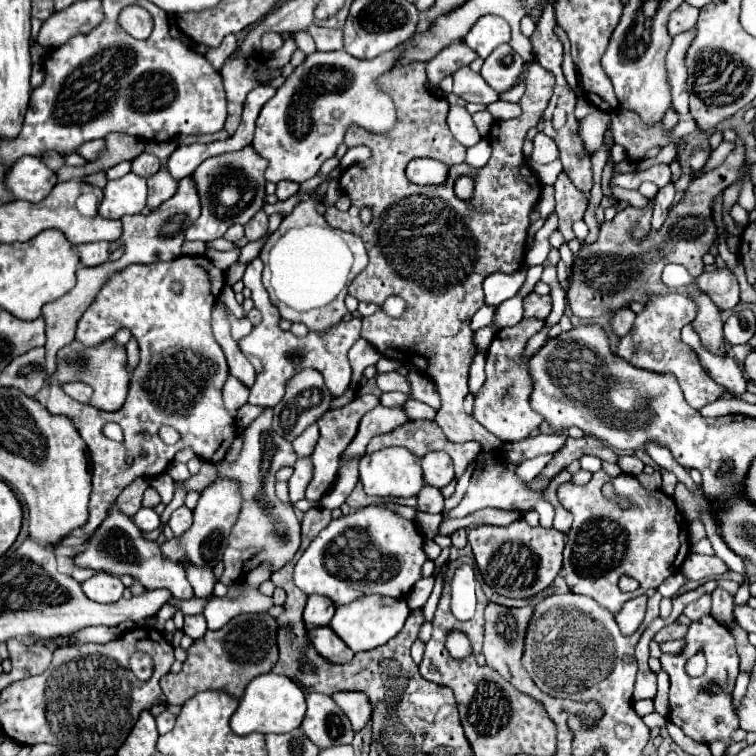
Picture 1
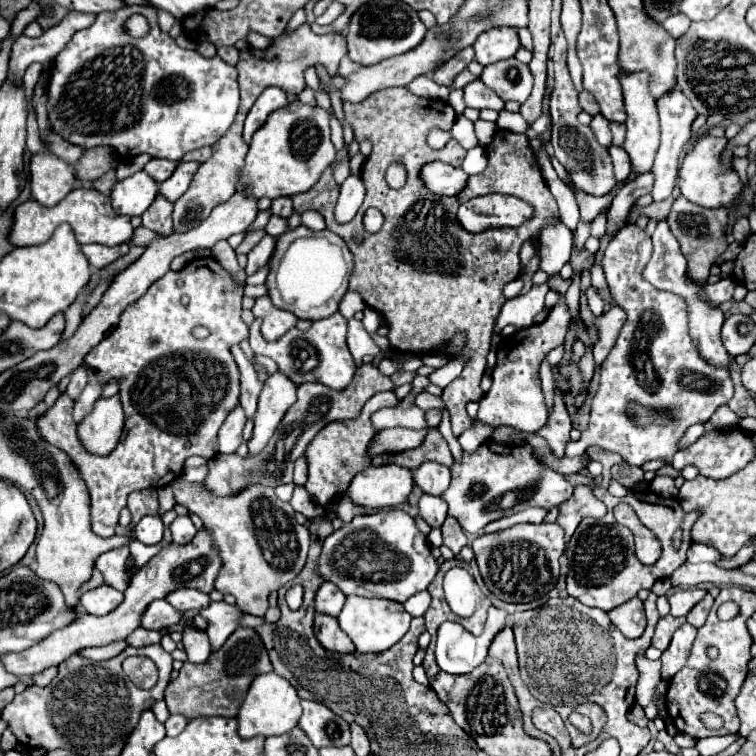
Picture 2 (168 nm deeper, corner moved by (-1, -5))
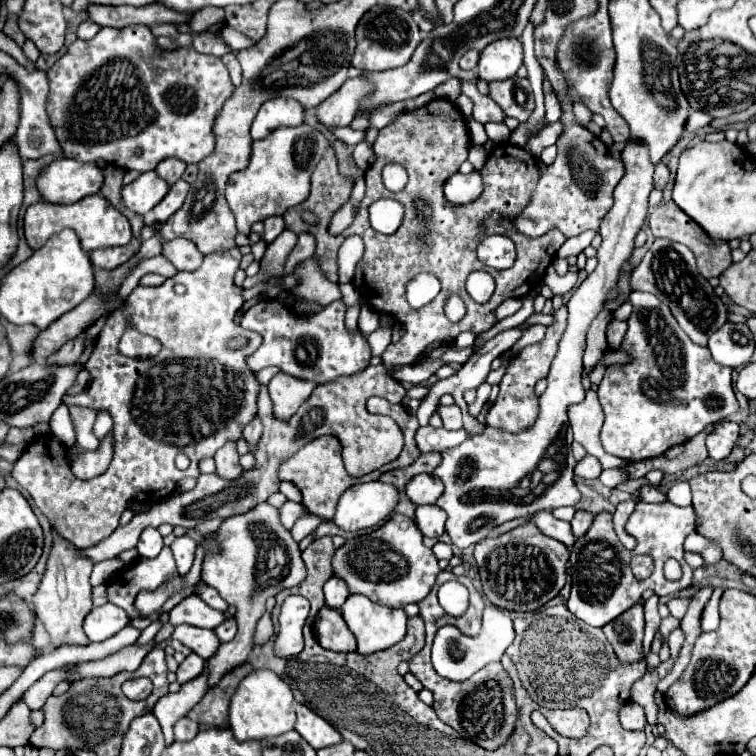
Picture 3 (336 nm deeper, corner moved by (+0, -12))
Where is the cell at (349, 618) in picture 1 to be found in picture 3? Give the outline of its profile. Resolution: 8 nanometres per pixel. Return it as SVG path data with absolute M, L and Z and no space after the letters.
M362 594L348 596L348 600L340 608L340 612L342 612L346 624L350 626L350 630L354 632L354 636L358 640L358 652L360 654L374 654L378 650L390 648L390 646L398 644L406 634L406 612L402 608L382 606L382 604L372 602L370 598L366 598Z

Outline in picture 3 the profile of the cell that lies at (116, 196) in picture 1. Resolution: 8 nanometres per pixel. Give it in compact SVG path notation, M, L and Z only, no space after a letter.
M150 170L122 188L122 200L132 212L144 216L168 194L168 188L168 182Z

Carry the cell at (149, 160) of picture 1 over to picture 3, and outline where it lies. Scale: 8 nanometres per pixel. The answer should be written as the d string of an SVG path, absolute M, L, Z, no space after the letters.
M170 158L170 160L162 160L162 162L156 166L156 172L158 172L166 182L174 184L178 178L182 178L186 166L188 166L188 164L182 164L182 160Z

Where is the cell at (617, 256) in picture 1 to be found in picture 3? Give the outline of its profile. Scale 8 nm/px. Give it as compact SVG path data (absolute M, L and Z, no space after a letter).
M674 202L668 204L660 204L658 208L654 208L654 212L650 214L650 230L656 238L670 238L672 242L682 242L684 246L688 246L694 254L696 254L696 262L698 262L698 270L706 276L720 276L730 264L732 264L732 256L730 256L730 246L726 242L716 242L710 240L706 236L706 232L692 220L688 218Z

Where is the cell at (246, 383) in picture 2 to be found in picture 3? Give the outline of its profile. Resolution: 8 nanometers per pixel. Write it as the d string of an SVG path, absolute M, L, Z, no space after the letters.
M254 418L246 428L244 428L244 440L250 446L250 452L254 452L254 448L258 446L258 440L262 438L262 422L260 418Z

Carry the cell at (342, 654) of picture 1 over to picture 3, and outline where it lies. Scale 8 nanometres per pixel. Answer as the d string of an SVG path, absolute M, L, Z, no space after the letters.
M322 606L314 622L314 632L316 632L318 644L326 650L334 650L334 652L354 652L356 650L354 634L344 622L340 610Z

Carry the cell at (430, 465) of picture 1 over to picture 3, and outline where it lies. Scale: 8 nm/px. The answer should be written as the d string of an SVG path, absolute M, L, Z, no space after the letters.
M418 474L406 484L406 496L416 504L436 504L436 500L442 496L444 484L432 474Z

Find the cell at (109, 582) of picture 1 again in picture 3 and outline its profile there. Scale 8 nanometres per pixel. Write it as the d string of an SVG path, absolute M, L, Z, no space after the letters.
M104 604L94 608L86 620L84 620L84 632L90 642L104 642L112 638L116 632L120 632L124 626L128 626L130 618L128 614L114 606L114 604Z

